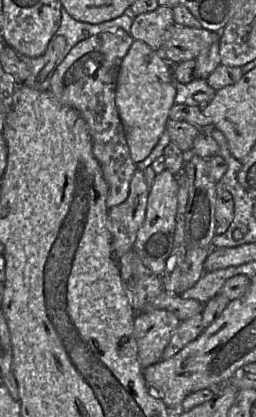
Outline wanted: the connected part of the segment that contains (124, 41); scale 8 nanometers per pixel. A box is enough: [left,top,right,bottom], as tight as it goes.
[49,29,137,210]

